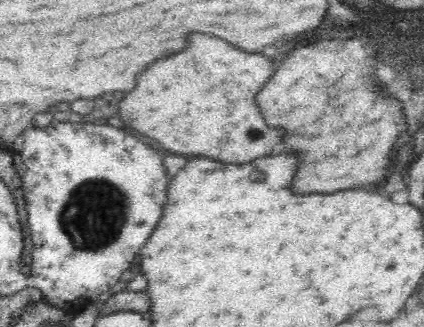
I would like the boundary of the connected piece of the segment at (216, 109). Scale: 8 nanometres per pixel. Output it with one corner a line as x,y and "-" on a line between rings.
191,34
189,48
169,58
151,62
137,78
133,92
121,102
121,120
141,134
157,140
165,150
175,154
197,154
227,164
245,164
273,154
275,144
283,140
283,130
269,128
261,110
257,110
257,92
273,78
275,66
261,54
247,54
209,34

